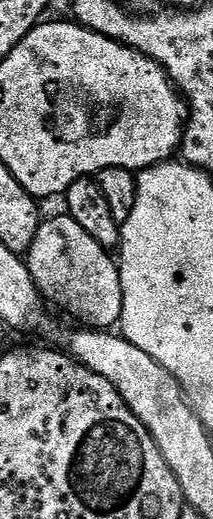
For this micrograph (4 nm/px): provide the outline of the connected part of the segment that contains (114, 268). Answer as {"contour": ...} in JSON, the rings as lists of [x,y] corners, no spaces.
{"contour":[[[69,216],[61,217],[50,218],[47,222],[45,219],[39,225],[36,240],[32,240],[32,248],[24,255],[26,267],[30,269],[32,280],[47,303],[55,302],[60,309],[67,310],[74,318],[79,318],[82,321],[79,323],[87,327],[109,331],[122,321],[122,276],[119,263],[115,259],[113,262],[110,259],[111,251],[96,244],[96,240],[92,240],[92,236],[88,236],[88,232],[84,232],[84,228],[76,224],[76,220]]]}

